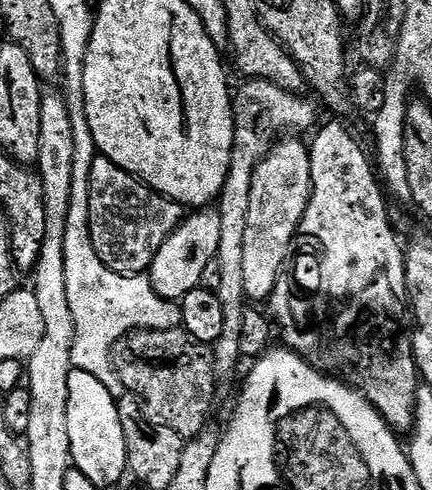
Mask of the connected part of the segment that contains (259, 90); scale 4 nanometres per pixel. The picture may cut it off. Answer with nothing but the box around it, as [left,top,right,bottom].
[210,79,317,378]

